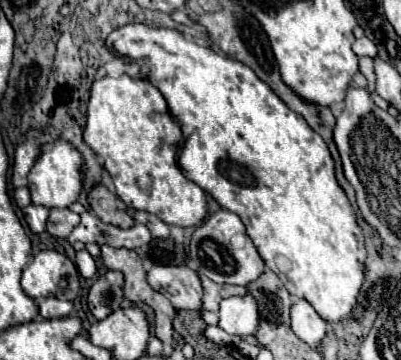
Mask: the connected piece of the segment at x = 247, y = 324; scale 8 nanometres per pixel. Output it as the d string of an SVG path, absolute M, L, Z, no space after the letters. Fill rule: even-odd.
M251 293L243 297L223 299L219 309L219 327L239 337L255 335L259 329L257 299Z

